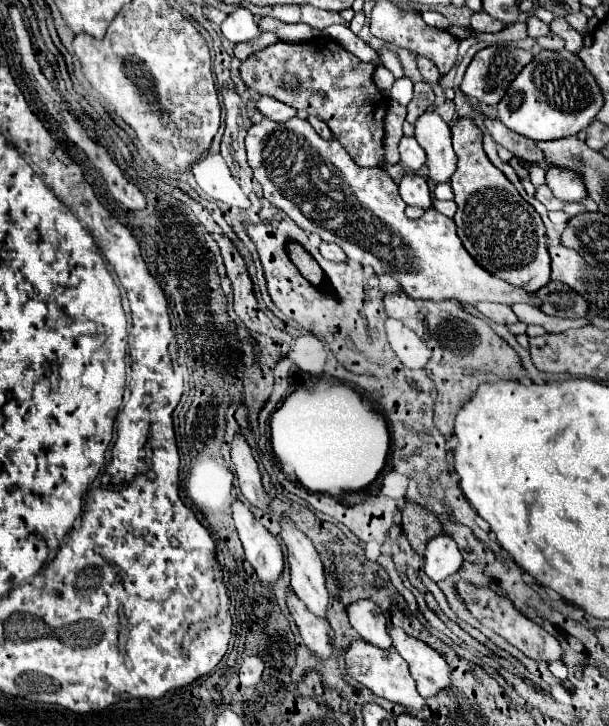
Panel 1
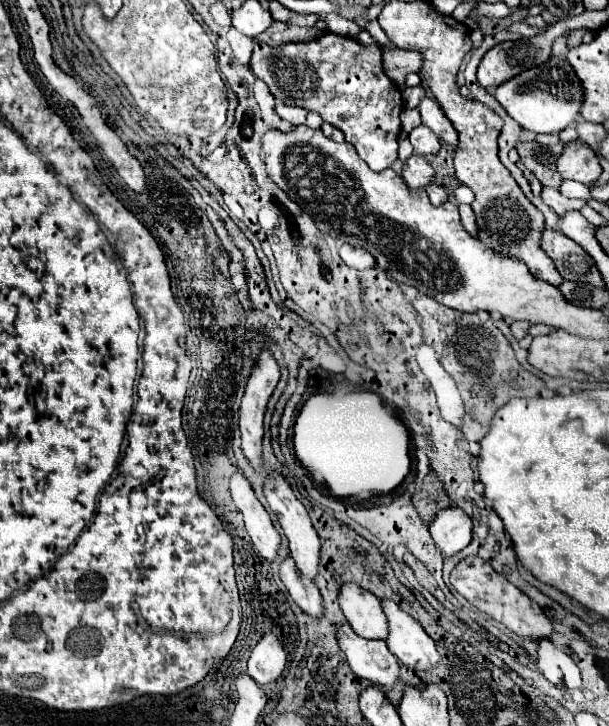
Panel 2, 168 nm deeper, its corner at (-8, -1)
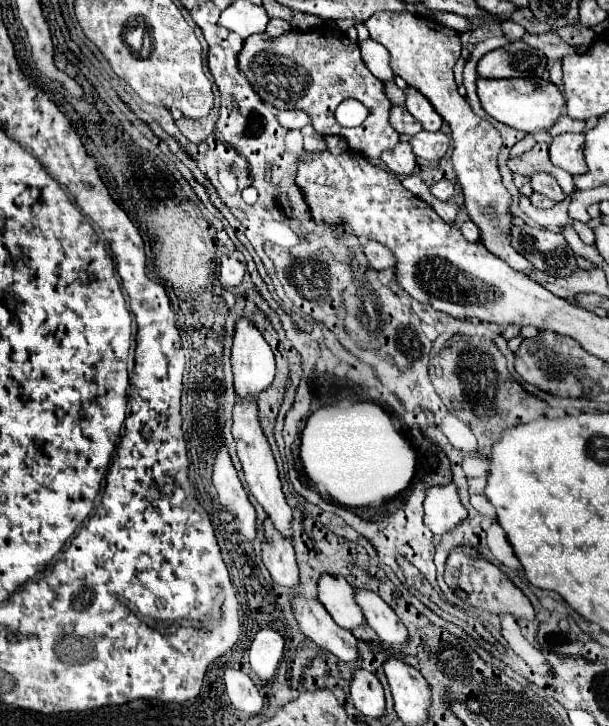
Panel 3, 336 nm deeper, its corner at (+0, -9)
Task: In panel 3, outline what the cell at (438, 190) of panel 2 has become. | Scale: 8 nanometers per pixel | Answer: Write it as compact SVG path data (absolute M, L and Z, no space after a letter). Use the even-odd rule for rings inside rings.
M439 181L439 183L433 183L431 187L431 195L439 201L449 201L451 195L453 195L453 183L451 181Z

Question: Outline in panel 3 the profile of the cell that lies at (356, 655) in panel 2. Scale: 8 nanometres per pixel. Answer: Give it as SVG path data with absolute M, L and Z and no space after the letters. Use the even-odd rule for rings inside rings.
M295 597L293 599L293 613L301 627L301 631L317 643L321 649L333 653L335 657L343 659L345 663L357 663L359 647L353 633L341 629L333 617L325 611L319 601Z

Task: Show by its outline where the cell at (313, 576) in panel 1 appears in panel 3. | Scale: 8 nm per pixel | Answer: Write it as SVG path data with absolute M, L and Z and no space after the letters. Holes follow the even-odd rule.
M237 401L233 407L233 437L237 443L237 455L239 461L243 465L245 471L245 481L253 493L253 497L259 501L259 505L265 509L267 517L271 519L271 523L277 527L277 531L287 537L293 539L293 529L291 529L291 521L293 521L293 511L287 505L287 499L281 491L281 479L279 479L279 471L273 459L273 453L269 449L269 443L259 427L259 419L257 419L257 403L255 401Z

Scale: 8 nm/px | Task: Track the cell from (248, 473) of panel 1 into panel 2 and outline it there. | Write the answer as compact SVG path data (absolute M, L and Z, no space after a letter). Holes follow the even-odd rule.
M261 349L251 375L245 383L245 395L241 401L241 411L239 411L239 427L241 427L241 449L245 453L245 457L251 461L253 467L261 467L261 439L263 439L263 417L265 417L265 409L267 409L267 401L271 397L271 393L275 391L277 383L281 379L281 371L279 371L279 363L277 359L271 355L269 349Z

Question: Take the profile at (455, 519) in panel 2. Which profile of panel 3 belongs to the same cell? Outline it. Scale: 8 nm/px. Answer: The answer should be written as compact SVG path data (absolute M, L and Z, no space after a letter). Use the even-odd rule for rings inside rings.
M453 483L445 487L429 487L425 497L425 525L435 537L453 531L461 521L467 519L467 509L461 505L457 487Z

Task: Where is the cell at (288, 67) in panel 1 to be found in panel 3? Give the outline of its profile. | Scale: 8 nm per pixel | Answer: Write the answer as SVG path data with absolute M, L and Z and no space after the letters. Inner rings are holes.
M319 27L305 33L289 31L277 39L269 39L265 33L251 35L245 39L239 53L239 69L265 103L275 109L307 111L317 133L343 137L353 153L361 153L369 161L379 159L383 151L389 151L399 143L399 135L389 123L391 103L383 83L367 71L359 47L337 27ZM343 99L359 99L363 105L369 105L369 117L361 127L345 129L337 123L333 113Z

